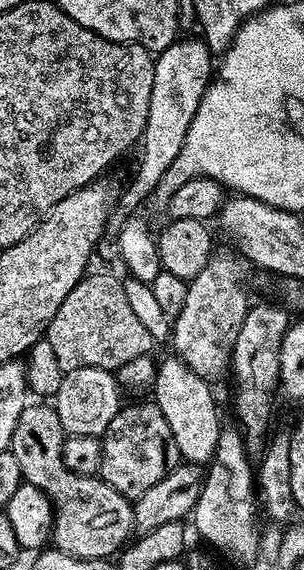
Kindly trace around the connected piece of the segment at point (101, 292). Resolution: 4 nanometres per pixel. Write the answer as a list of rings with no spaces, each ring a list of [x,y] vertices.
[[[91,272],[84,275],[68,293],[64,304],[60,305],[44,337],[50,342],[60,369],[64,373],[80,368],[102,368],[105,371],[117,372],[134,359],[149,356],[153,352],[151,350],[153,345],[156,345],[154,336],[135,316],[130,300],[124,293],[123,280],[110,273]]]

